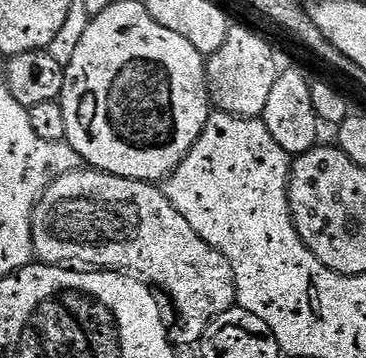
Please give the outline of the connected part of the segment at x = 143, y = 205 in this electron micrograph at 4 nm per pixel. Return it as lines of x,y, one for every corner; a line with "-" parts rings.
90,166
60,171
40,192
35,209
31,211
30,246
34,259
45,264
72,264
91,270
134,274
156,289
164,288
171,295
176,310
187,320
206,321
236,303
235,279
227,259
177,214
162,187
146,180
121,178
97,172

